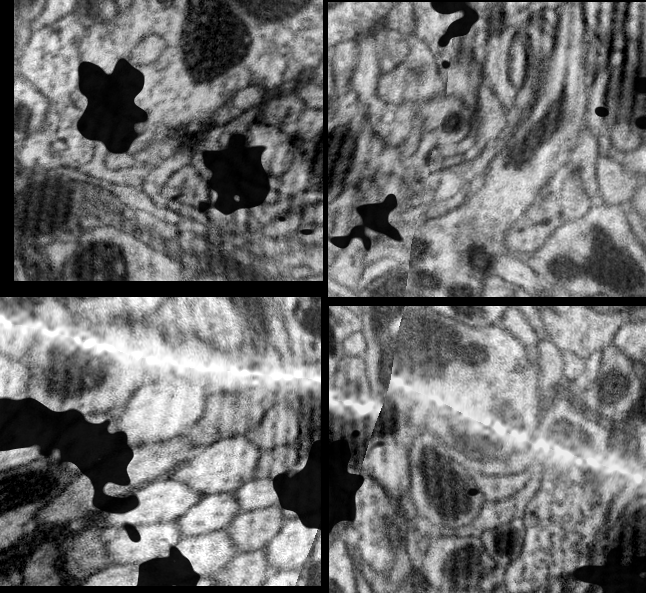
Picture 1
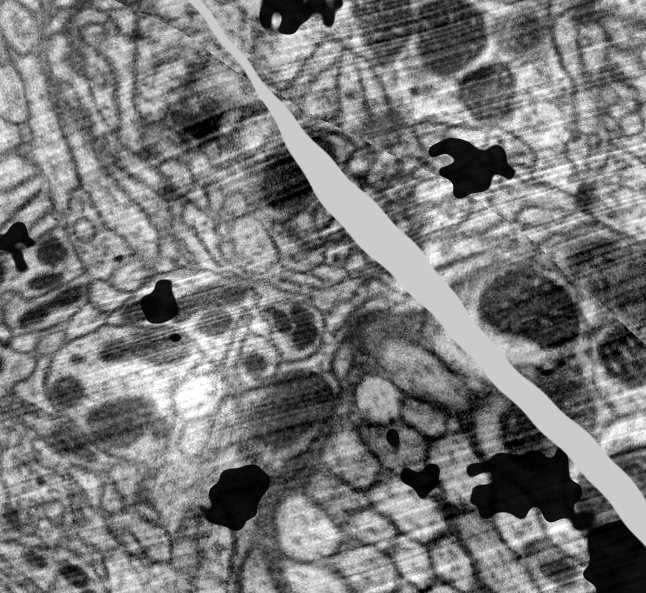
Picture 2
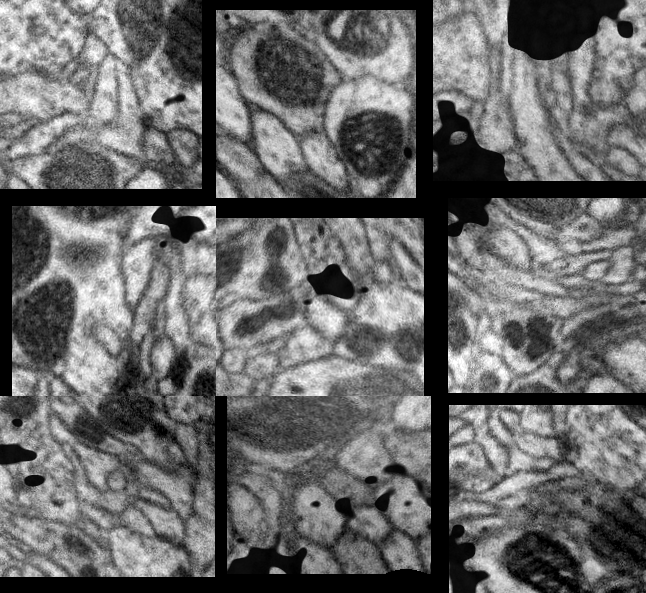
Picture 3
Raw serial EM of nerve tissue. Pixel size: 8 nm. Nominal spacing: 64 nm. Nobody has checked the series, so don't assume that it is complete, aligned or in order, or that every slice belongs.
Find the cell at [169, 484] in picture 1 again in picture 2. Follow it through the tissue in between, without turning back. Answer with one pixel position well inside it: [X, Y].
[451, 564]

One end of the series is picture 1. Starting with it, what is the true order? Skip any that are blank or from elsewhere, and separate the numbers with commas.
1, 3, 2

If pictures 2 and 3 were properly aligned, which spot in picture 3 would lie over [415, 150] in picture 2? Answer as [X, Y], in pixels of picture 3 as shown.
[172, 158]

